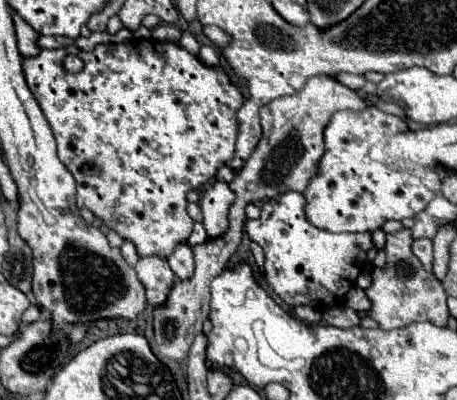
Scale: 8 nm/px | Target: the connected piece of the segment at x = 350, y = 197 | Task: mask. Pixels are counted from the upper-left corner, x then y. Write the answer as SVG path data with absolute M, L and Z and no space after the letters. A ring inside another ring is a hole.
M376 107L360 113L350 109L334 113L324 131L326 153L320 159L318 175L304 191L308 201L308 221L332 233L364 233L380 229L388 219L402 221L404 217L414 217L420 213L434 197L434 193L424 187L419 177L420 165L412 169L405 163L386 163L382 155L384 140L388 141L390 135L402 131L408 131L404 119L388 115ZM374 147L376 159L370 157Z

